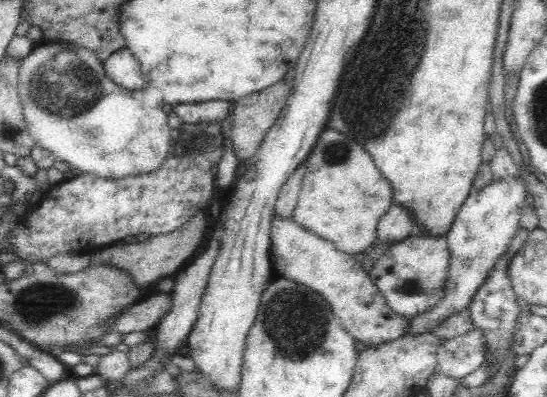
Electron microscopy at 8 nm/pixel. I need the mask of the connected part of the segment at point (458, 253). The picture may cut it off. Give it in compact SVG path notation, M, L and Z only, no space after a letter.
M520 173L508 179L494 179L482 189L469 191L452 225L445 233L450 248L450 271L444 287L446 296L433 311L412 318L409 334L420 335L429 332L452 313L469 308L470 300L476 295L475 291L520 229L520 217L526 208L526 195L528 188Z

